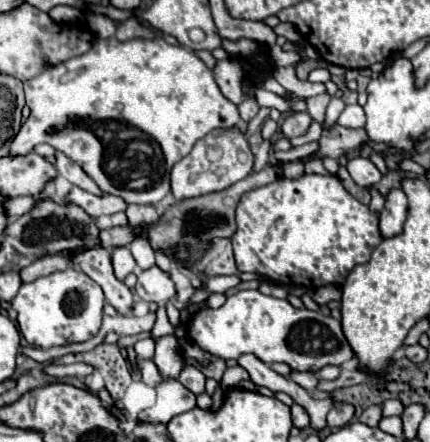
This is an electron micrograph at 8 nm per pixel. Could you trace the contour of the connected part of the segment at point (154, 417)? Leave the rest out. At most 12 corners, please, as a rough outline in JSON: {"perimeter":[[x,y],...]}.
{"perimeter":[[179,380],[155,384],[157,402],[141,422],[167,424],[197,406]]}

